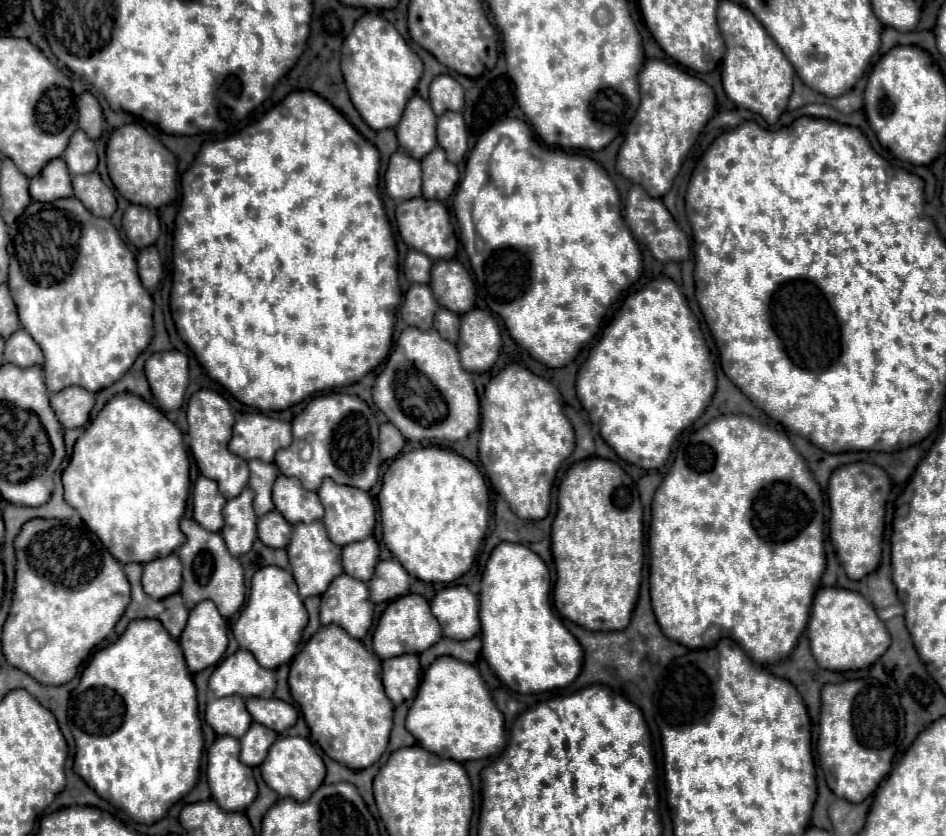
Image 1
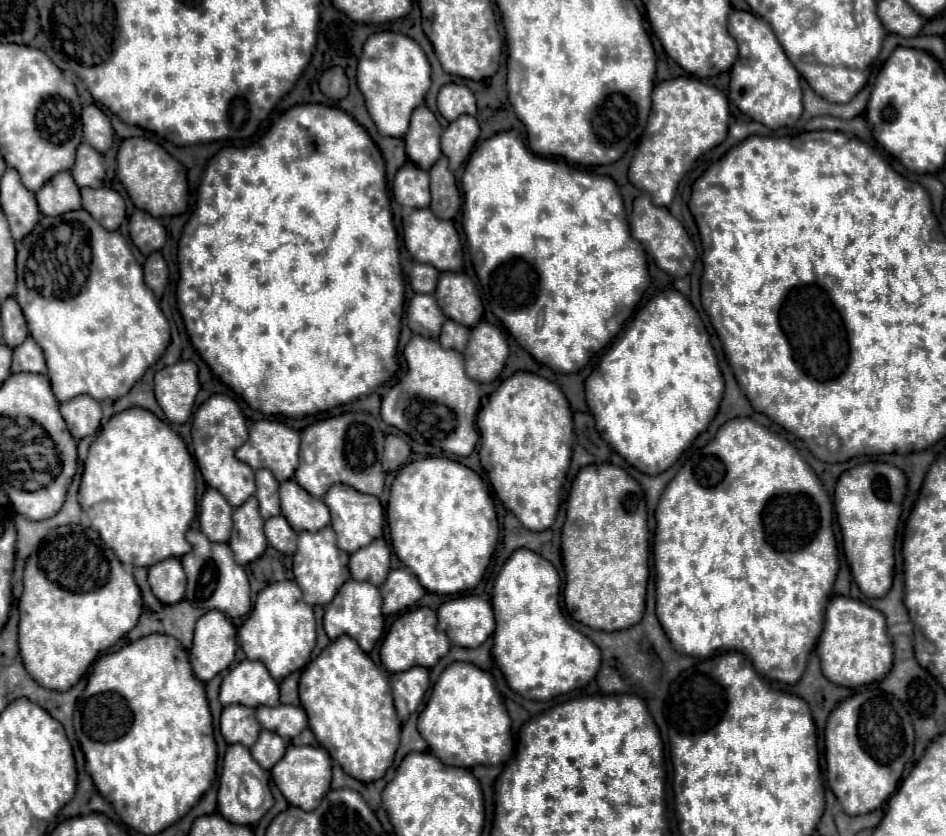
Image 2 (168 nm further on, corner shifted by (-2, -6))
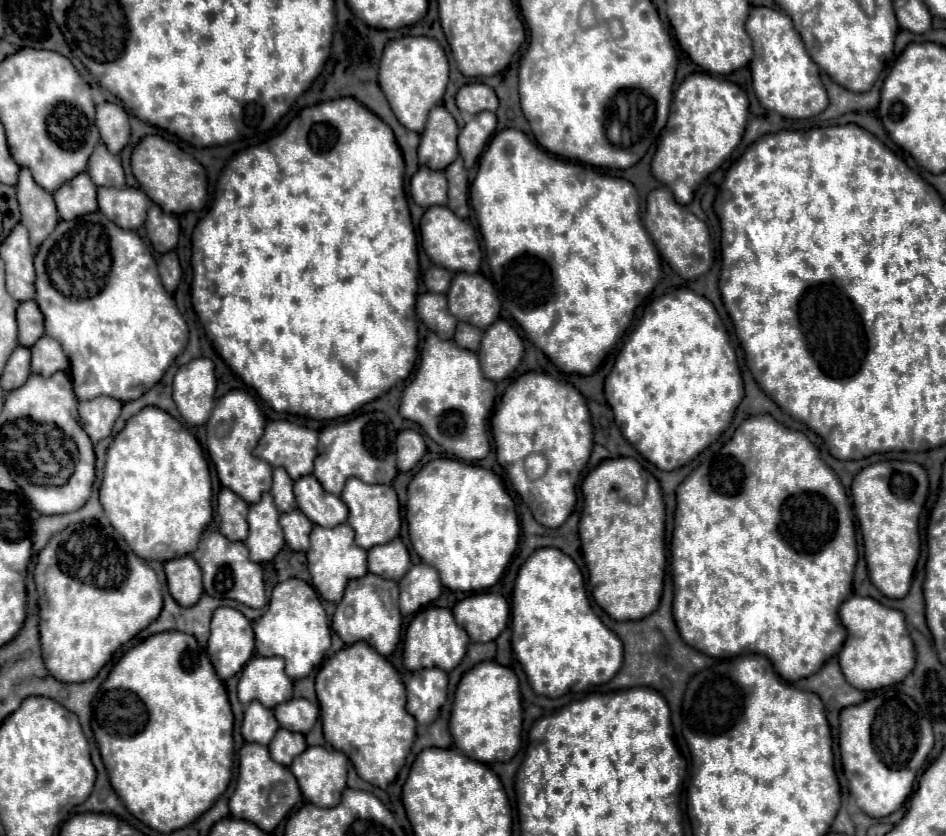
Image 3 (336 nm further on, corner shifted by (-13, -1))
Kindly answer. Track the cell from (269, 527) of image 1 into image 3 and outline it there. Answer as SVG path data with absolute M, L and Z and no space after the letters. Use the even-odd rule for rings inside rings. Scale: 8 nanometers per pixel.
M300 510L280 514L280 526L284 530L284 540L292 550L296 550L296 552L306 552L308 550L310 530L312 530L314 524Z

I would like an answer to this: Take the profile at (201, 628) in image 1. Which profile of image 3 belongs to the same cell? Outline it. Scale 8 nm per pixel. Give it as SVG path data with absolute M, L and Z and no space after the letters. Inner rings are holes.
M220 606L212 616L208 656L222 680L234 676L254 654L254 632L242 612Z

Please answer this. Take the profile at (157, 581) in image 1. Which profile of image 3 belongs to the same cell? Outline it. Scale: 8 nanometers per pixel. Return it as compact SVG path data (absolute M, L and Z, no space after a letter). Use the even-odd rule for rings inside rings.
M192 556L168 560L164 564L168 588L180 606L192 606L202 596L202 572Z

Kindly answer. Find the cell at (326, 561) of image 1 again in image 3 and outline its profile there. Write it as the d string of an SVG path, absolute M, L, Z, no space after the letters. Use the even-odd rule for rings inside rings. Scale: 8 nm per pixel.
M338 524L334 528L312 528L310 536L310 550L306 552L308 558L308 570L312 576L312 586L318 590L318 594L328 600L338 604L344 596L344 588L350 580L364 576L366 570L366 550L360 548L354 542L354 532L348 524Z

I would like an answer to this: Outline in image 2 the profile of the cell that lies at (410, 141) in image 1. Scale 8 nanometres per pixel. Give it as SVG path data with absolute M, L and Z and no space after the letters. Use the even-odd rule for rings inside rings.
M427 105L417 107L411 117L409 133L405 135L407 157L419 169L425 169L425 171L431 169L441 157L439 137L441 137L441 125L437 117L429 111Z

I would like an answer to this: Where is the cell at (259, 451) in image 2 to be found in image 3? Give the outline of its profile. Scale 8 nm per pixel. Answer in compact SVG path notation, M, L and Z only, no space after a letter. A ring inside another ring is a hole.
M274 420L264 428L264 436L254 448L254 456L266 460L272 466L282 466L298 480L312 472L316 456L318 432L298 426L288 420Z

